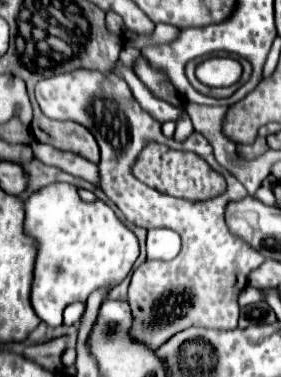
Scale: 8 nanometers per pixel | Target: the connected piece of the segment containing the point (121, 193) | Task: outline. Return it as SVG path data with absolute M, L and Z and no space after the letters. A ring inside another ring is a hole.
M79 68L73 72L49 76L39 80L39 84L35 86L35 98L43 114L47 114L49 118L73 120L91 130L101 148L100 188L123 212L127 222L146 230L171 228L181 236L183 246L177 260L147 260L131 276L129 304L135 320L135 340L157 350L179 330L191 326L233 330L239 320L239 288L243 290L247 286L249 272L263 264L265 258L227 230L225 206L231 200L243 200L247 196L247 190L229 172L223 172L223 166L215 162L211 144L205 140L205 136L193 132L185 142L163 136L161 122L139 106L139 102L131 94L131 88L117 72L101 74L99 70ZM147 142L159 142L169 148L187 148L199 154L211 168L215 168L215 172L225 178L225 192L211 200L191 202L165 196L155 188L147 188L131 174L133 160L147 146Z

